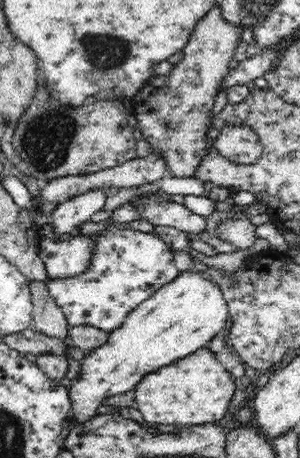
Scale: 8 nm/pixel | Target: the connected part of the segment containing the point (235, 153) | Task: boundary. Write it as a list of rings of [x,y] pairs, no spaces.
[[[224,125],[213,141],[213,150],[239,165],[253,165],[263,154],[259,135],[248,125]]]

